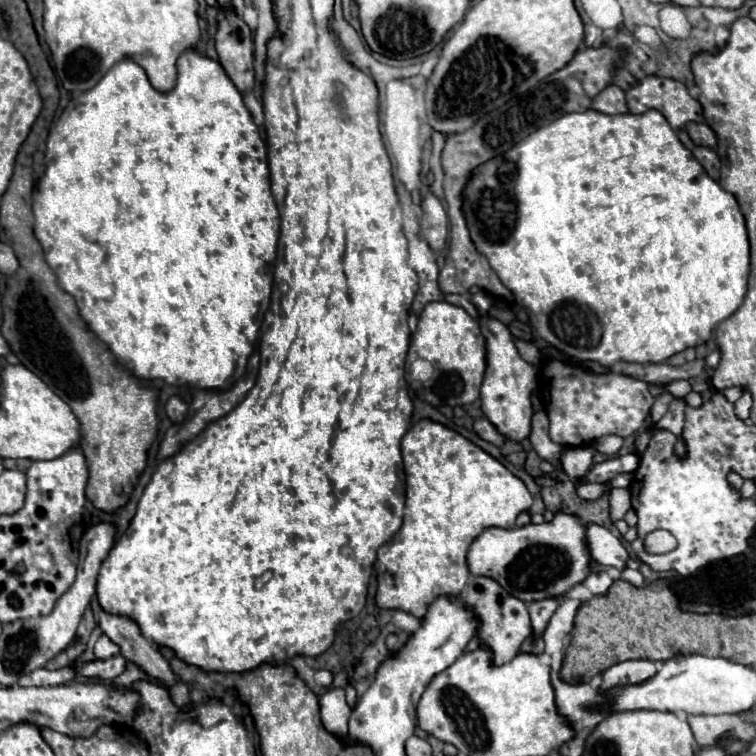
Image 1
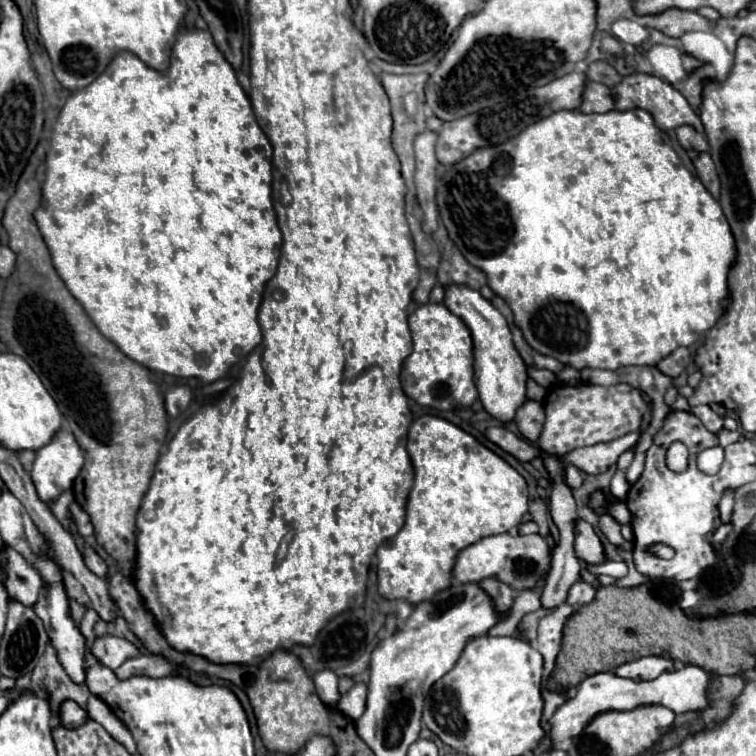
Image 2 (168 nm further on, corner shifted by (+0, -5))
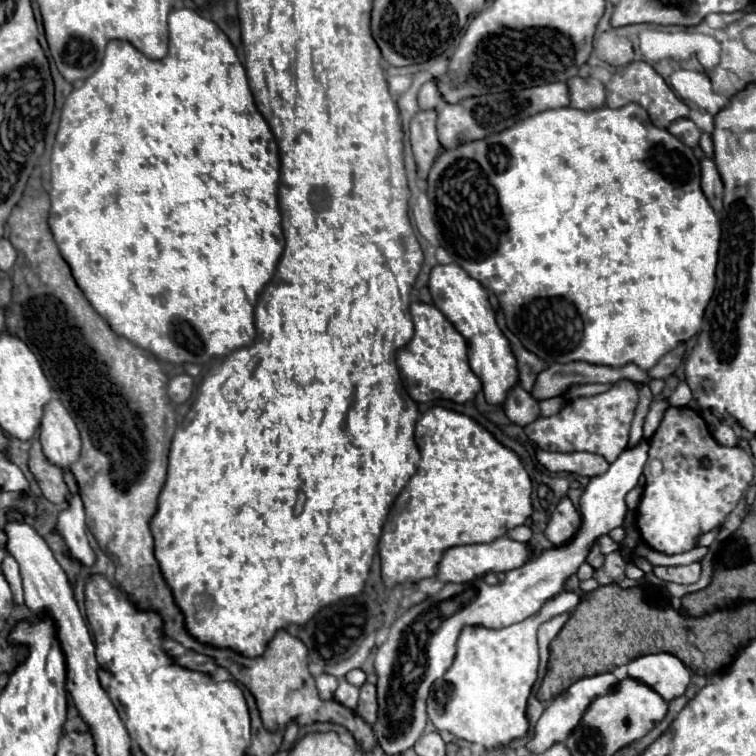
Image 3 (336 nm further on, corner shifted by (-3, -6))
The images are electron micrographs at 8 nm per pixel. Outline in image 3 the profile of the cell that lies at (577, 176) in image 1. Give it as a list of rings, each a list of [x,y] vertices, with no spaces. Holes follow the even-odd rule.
[[[627,104],[617,110],[599,108],[591,112],[569,106],[545,110],[517,122],[513,128],[491,134],[491,138],[469,142],[467,146],[457,146],[455,150],[445,150],[435,160],[435,166],[427,178],[427,196],[441,232],[441,246],[463,270],[467,270],[467,274],[471,274],[471,278],[479,280],[485,288],[497,294],[509,330],[523,342],[529,352],[547,362],[567,364],[583,360],[603,366],[625,366],[631,362],[643,370],[649,370],[679,342],[693,338],[701,330],[705,308],[715,292],[721,224],[705,194],[701,192],[699,160],[693,156],[693,150],[671,136],[665,128],[657,128],[649,120],[647,110],[639,104]]]

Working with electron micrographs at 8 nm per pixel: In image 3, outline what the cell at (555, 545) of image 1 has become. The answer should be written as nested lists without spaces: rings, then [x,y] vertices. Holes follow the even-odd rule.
[[[507,536],[497,538],[489,544],[469,544],[469,546],[455,546],[449,548],[439,566],[437,566],[437,580],[441,582],[471,582],[475,578],[483,578],[489,572],[509,572],[521,568],[533,556],[533,546],[529,542],[517,542]]]

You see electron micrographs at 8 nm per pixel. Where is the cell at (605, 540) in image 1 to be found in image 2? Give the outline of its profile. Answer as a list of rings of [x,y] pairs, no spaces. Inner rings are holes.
[[[576,519],[576,527],[574,527],[574,553],[580,561],[592,563],[592,565],[606,561],[598,535],[594,533],[592,525],[588,525],[582,519]]]

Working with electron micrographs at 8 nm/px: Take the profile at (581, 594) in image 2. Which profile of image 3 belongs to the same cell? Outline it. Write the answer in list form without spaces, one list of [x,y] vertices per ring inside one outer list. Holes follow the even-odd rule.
[[[563,590],[559,596],[545,602],[537,614],[507,628],[489,630],[465,626],[457,642],[455,662],[447,674],[433,684],[431,696],[427,698],[427,714],[433,726],[471,744],[481,744],[487,750],[505,748],[513,740],[525,738],[529,734],[527,702],[539,666],[537,628],[557,614],[575,610],[579,602],[581,596],[577,592]]]

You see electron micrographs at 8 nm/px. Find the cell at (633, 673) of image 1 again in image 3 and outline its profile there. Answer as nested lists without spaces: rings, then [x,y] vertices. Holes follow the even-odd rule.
[[[659,652],[659,654],[639,656],[633,662],[629,662],[627,676],[647,684],[669,702],[685,692],[691,670],[677,656]]]

